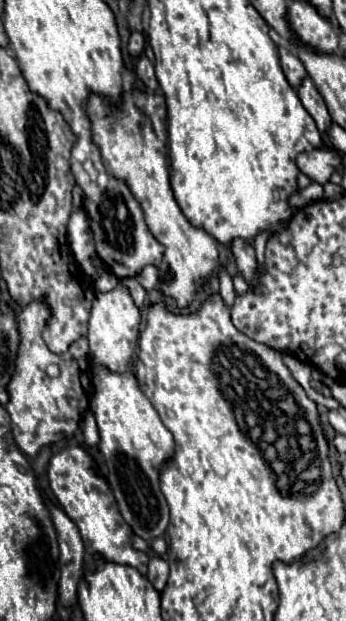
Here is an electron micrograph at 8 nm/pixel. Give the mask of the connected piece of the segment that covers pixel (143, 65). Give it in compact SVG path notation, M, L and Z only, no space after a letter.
M141 55L137 62L137 77L143 81L143 85L149 89L149 91L155 91L159 87L157 83L157 77L155 77L155 69L153 69L153 63Z

